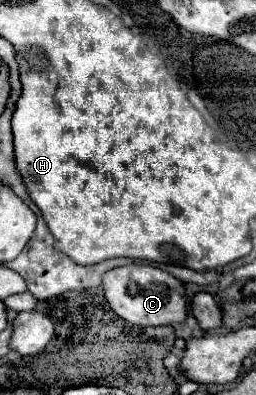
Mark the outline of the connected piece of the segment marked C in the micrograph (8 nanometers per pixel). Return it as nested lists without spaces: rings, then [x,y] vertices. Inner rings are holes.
[[[127,265],[115,267],[103,275],[103,295],[109,307],[125,321],[137,327],[149,325],[173,325],[183,323],[187,317],[185,287],[171,273],[165,273],[153,265]]]

